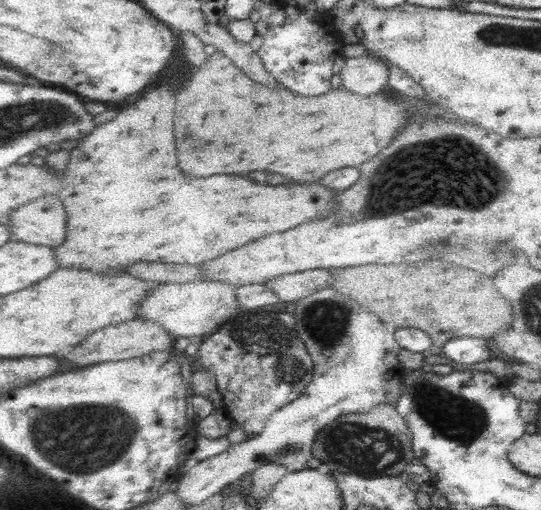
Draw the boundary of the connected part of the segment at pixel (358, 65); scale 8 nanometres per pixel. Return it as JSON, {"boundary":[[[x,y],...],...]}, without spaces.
{"boundary":[[[366,53],[345,58],[339,73],[341,87],[364,97],[380,93],[389,86],[390,67],[380,58],[369,57]]]}

